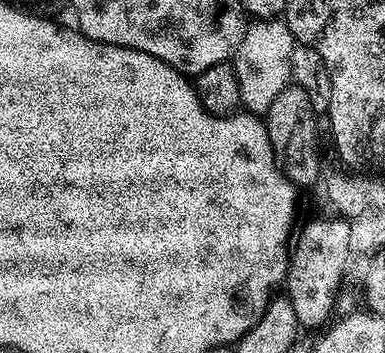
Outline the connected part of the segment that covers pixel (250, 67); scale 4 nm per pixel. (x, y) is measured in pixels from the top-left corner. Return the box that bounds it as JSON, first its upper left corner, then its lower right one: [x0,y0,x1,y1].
[234,19,298,115]

